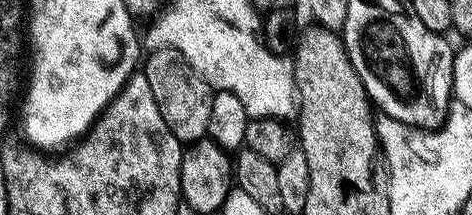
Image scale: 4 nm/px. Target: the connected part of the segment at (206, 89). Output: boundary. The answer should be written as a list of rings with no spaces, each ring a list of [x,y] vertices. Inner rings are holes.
[[[155,49],[148,57],[150,65],[144,66],[143,72],[151,83],[151,89],[155,91],[155,101],[159,103],[159,111],[167,127],[171,127],[171,135],[175,135],[175,139],[182,143],[202,140],[209,132],[214,90],[194,69],[189,68],[183,55],[173,49]]]

